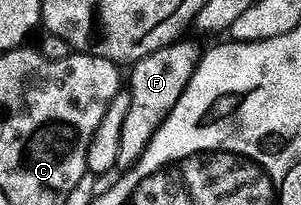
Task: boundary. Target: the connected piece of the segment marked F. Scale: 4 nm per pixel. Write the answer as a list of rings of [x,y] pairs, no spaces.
[[[177,40],[167,46],[150,52],[145,58],[136,59],[132,70],[132,83],[126,86],[130,96],[130,112],[126,112],[126,120],[122,120],[122,136],[118,136],[117,167],[128,171],[140,159],[144,149],[154,136],[154,132],[166,120],[170,108],[182,96],[190,76],[196,71],[198,49],[192,42]]]

